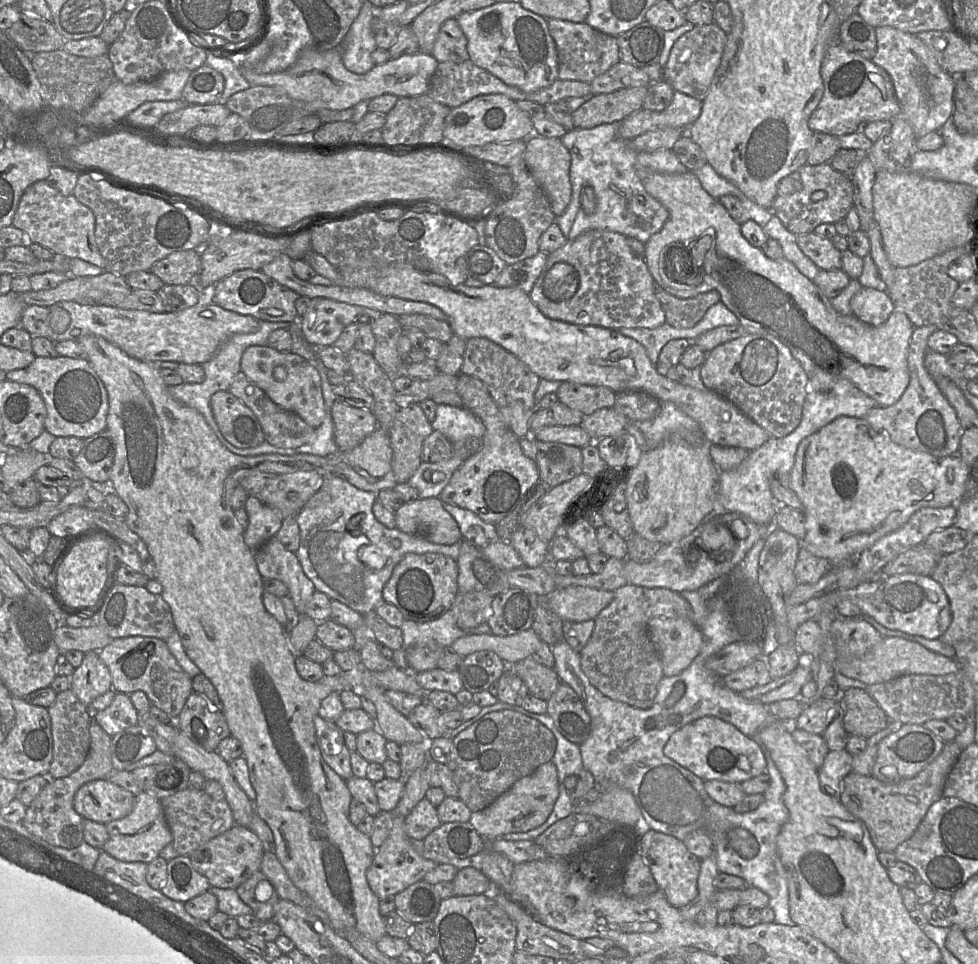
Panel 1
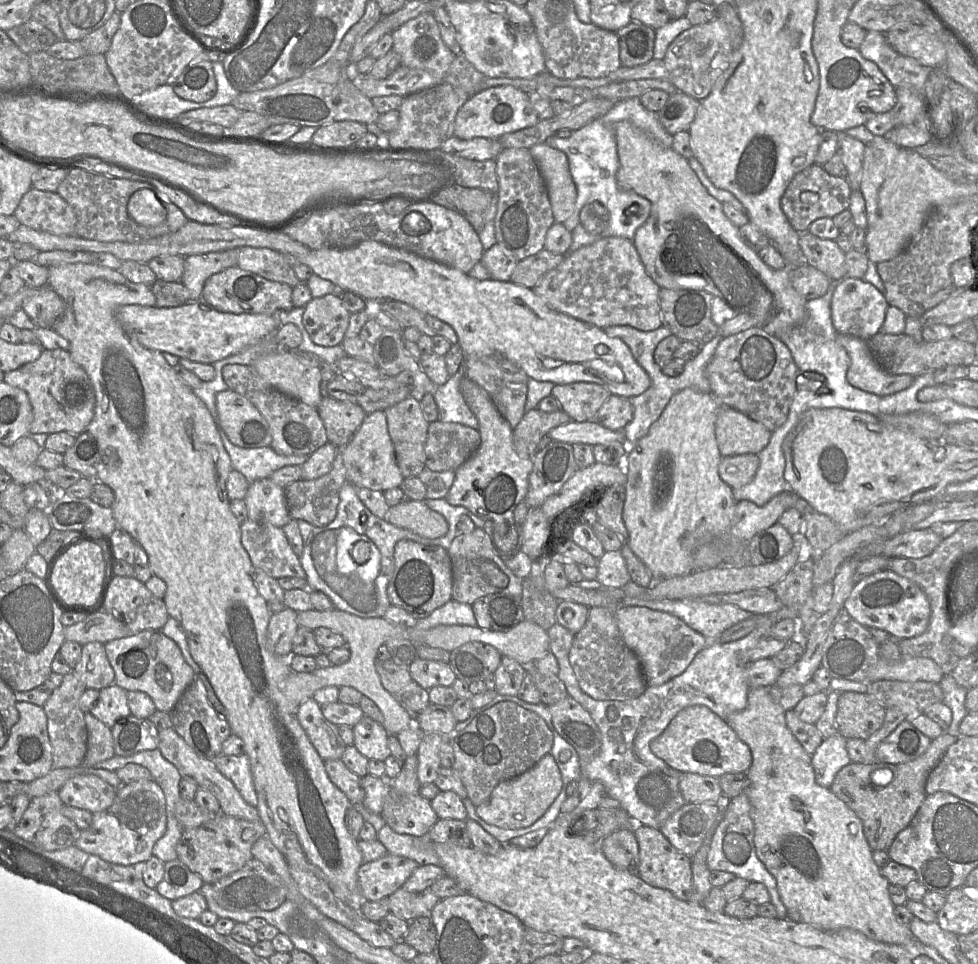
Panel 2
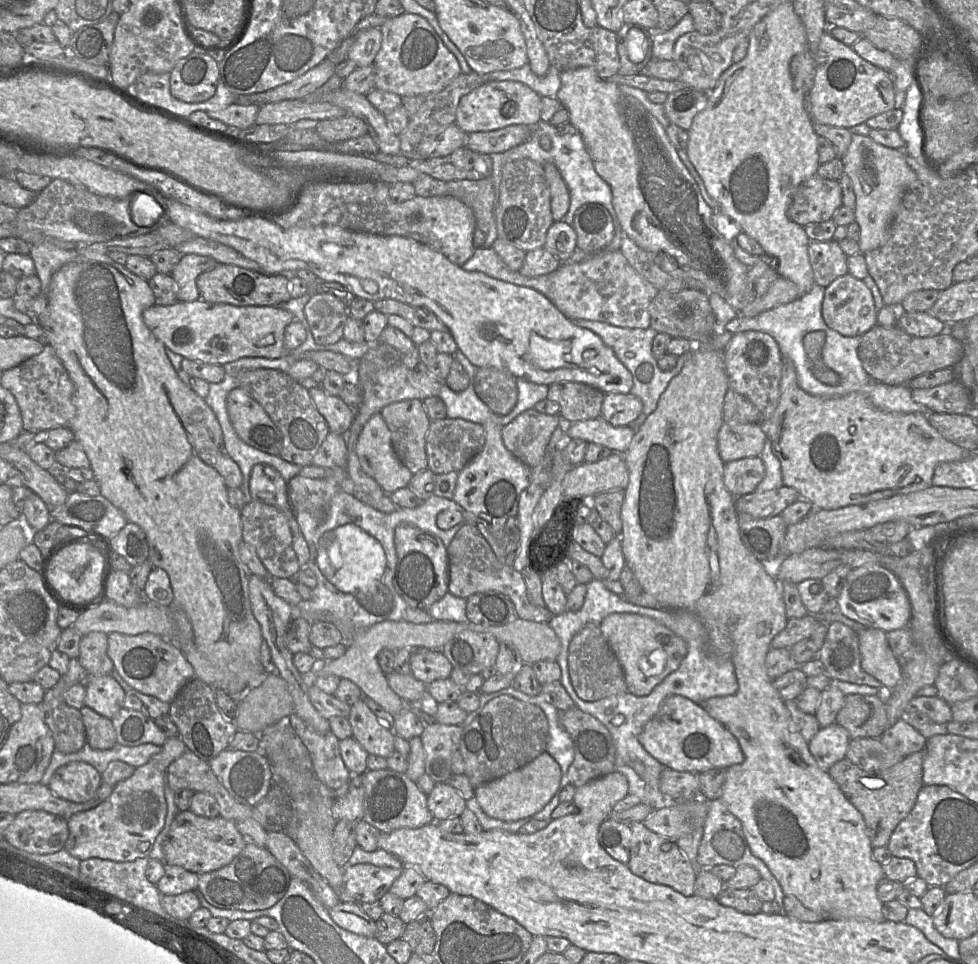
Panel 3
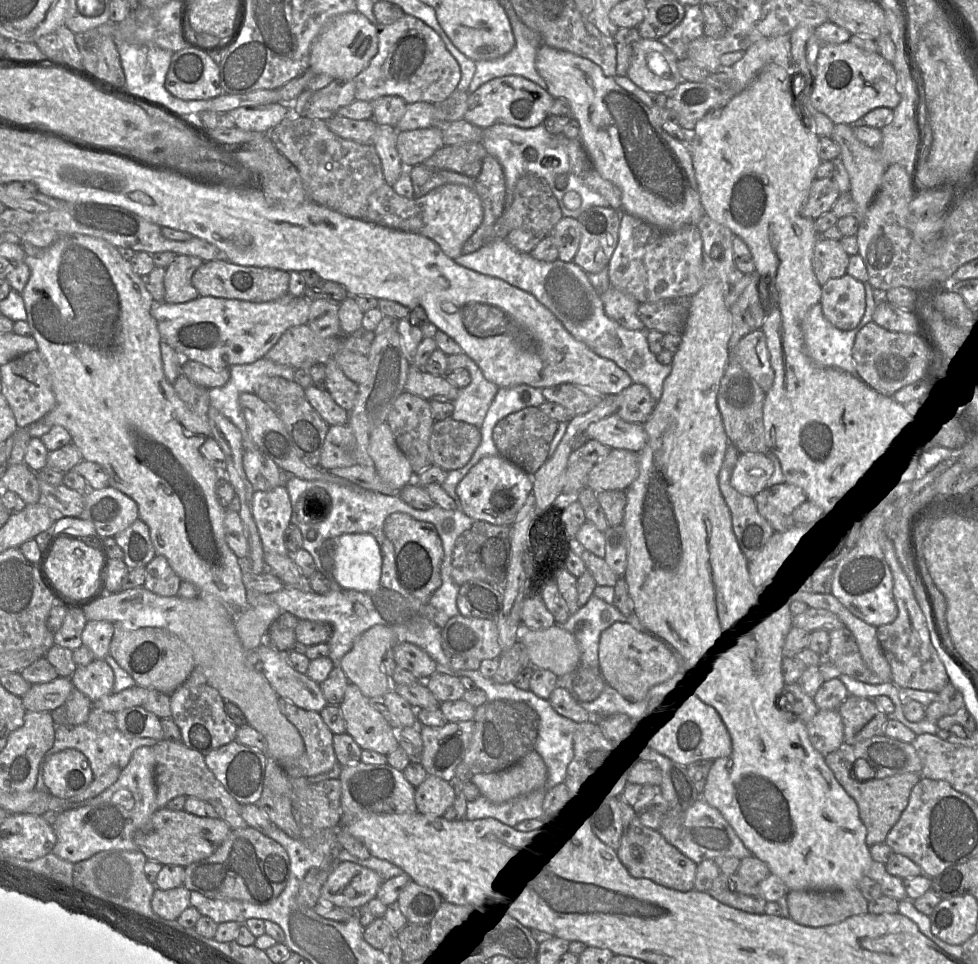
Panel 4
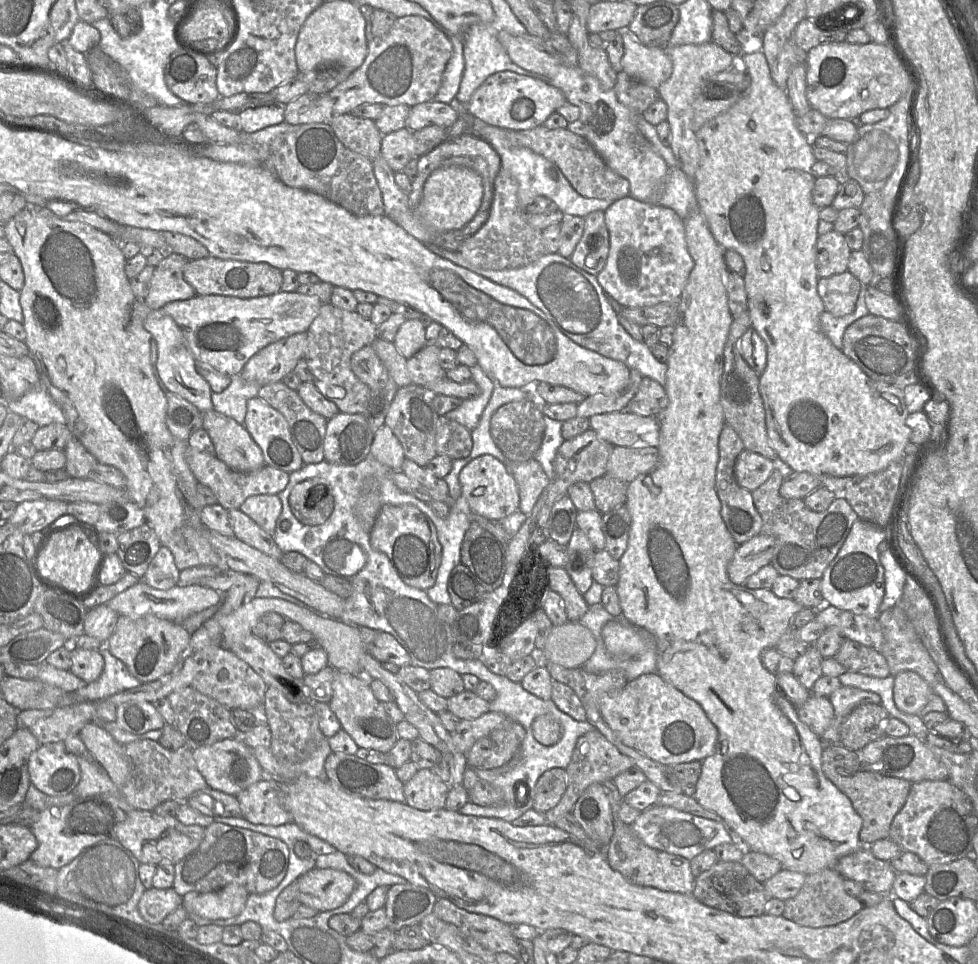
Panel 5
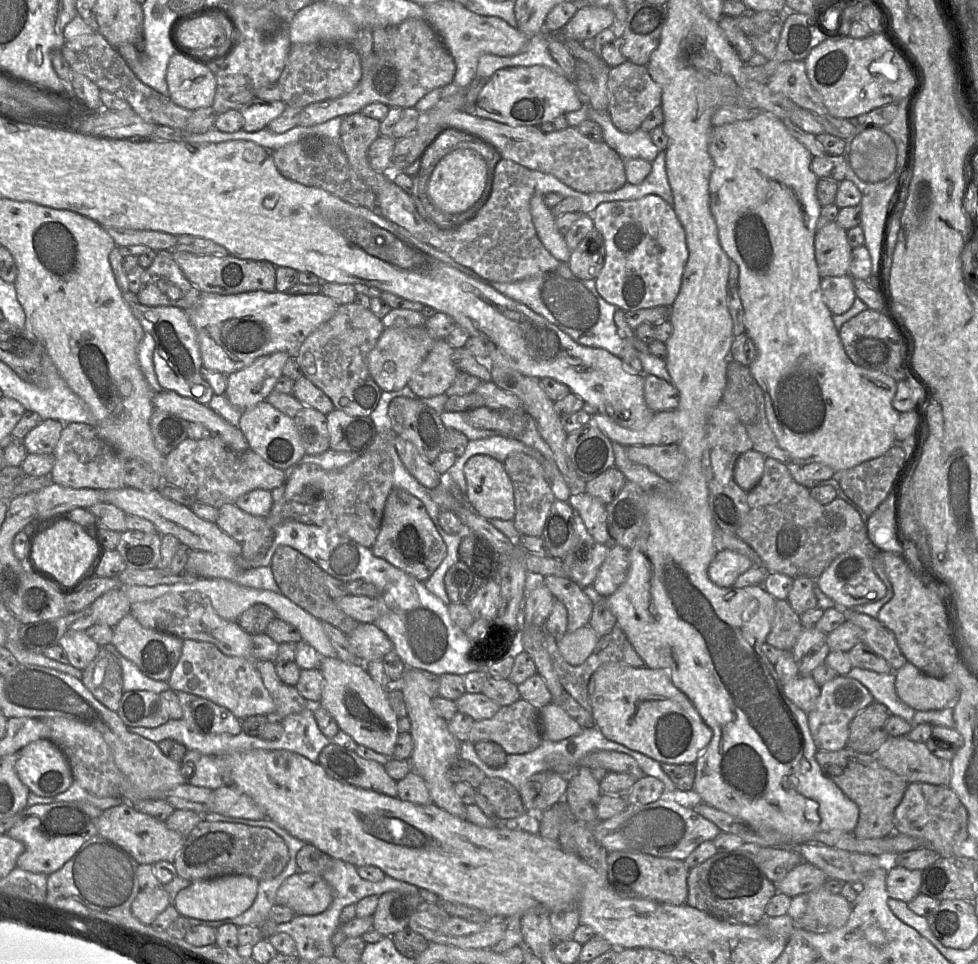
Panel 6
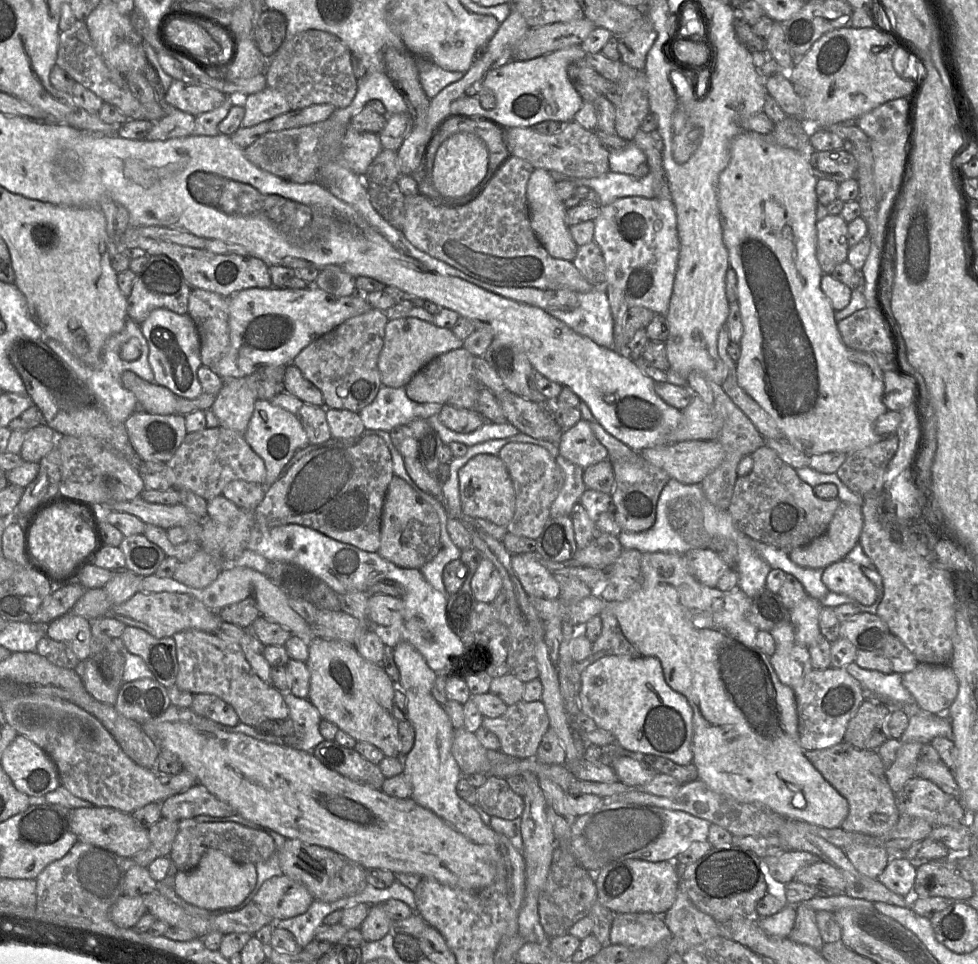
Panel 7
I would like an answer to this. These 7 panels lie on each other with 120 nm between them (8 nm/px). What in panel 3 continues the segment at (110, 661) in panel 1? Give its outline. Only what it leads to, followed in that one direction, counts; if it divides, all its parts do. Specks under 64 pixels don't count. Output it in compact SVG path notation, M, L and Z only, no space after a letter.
M109 633L107 653L119 675L133 689L169 704L182 687L195 676L193 666L181 650L171 640L154 633Z

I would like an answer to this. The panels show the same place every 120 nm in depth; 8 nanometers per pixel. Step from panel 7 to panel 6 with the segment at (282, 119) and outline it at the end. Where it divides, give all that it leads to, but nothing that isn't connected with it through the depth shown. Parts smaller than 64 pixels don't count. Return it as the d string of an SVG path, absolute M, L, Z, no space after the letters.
M409 18L397 26L396 47L385 54L371 55L363 61L362 77L348 94L318 101L304 107L298 126L309 127L337 116L360 112L370 103L379 102L389 107L414 107L434 88L442 88L454 80L456 66L434 28L424 19Z

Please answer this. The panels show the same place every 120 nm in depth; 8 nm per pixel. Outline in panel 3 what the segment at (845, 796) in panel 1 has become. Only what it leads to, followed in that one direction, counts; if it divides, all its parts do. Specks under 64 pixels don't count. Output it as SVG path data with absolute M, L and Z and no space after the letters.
M924 750L905 756L887 769L864 770L845 757L829 768L828 773L832 779L863 815L873 847L887 846L894 829L914 807L923 786L923 758Z

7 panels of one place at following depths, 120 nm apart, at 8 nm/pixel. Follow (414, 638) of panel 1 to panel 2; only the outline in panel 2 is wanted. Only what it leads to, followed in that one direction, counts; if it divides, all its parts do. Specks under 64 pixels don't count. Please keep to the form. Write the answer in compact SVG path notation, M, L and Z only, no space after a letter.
M451 599L443 606L434 610L429 616L418 619L416 625L409 629L425 632L438 625L477 626L477 622L469 604L459 603Z

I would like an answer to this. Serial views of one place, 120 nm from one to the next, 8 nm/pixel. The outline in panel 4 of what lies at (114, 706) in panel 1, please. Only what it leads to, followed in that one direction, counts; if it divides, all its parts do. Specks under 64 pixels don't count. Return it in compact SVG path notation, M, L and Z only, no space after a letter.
M94 659L87 666L77 667L70 679L76 689L94 702L113 692L115 677L105 660Z

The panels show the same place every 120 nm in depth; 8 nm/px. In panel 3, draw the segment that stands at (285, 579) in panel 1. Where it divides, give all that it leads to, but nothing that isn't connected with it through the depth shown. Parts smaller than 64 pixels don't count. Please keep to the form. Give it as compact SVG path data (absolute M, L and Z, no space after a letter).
M258 500L249 501L241 510L242 541L253 546L272 577L294 579L301 570L293 549L288 517L275 507Z

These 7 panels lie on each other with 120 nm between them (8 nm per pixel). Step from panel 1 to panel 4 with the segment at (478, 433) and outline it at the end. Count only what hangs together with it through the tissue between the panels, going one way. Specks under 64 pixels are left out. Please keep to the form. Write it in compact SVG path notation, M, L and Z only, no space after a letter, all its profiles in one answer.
M468 359L466 369L470 374L470 383L459 389L452 401L454 410L451 418L480 428L500 387L488 381L472 359Z

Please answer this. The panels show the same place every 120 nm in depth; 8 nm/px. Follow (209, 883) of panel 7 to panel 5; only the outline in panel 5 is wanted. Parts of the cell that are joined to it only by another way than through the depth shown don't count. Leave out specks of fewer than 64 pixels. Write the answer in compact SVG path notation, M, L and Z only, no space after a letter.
M230 883L223 888L200 893L192 903L192 912L206 919L232 918L244 909L248 890L239 884Z

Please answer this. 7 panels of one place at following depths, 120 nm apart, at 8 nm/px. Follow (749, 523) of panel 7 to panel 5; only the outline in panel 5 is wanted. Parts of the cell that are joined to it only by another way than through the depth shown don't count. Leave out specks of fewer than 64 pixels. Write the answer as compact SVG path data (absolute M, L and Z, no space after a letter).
M774 468L767 481L751 492L754 505L762 518L761 534L776 539L771 565L780 575L798 581L821 579L842 548L853 524L860 518L844 498L835 498L822 512L809 509L803 499L784 498L780 494L783 481L784 477Z

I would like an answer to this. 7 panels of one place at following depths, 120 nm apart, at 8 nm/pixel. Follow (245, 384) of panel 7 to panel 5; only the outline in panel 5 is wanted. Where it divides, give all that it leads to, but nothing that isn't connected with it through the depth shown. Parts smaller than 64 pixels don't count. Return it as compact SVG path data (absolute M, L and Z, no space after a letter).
M307 332L280 339L252 356L239 375L261 386L282 381L304 357L306 345Z

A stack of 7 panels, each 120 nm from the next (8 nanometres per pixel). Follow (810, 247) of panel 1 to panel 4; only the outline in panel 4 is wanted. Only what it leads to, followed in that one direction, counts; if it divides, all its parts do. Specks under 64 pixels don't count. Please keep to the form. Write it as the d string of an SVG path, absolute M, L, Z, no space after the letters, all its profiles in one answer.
M820 238L813 251L812 265L820 285L833 278L840 278L847 273L849 255L840 241Z

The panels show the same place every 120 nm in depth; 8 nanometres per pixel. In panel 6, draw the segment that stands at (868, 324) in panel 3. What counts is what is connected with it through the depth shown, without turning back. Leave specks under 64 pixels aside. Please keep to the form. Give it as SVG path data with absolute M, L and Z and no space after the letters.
M850 274L821 278L820 288L832 314L845 313L856 298L853 277Z

